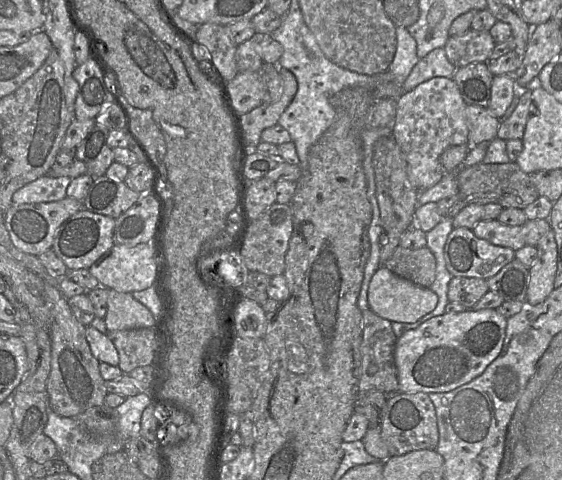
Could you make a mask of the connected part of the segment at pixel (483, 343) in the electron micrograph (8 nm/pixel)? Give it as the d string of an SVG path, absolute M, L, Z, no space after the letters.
M467 309L433 317L396 341L398 392L435 393L454 390L478 377L500 354L507 318L496 309Z

